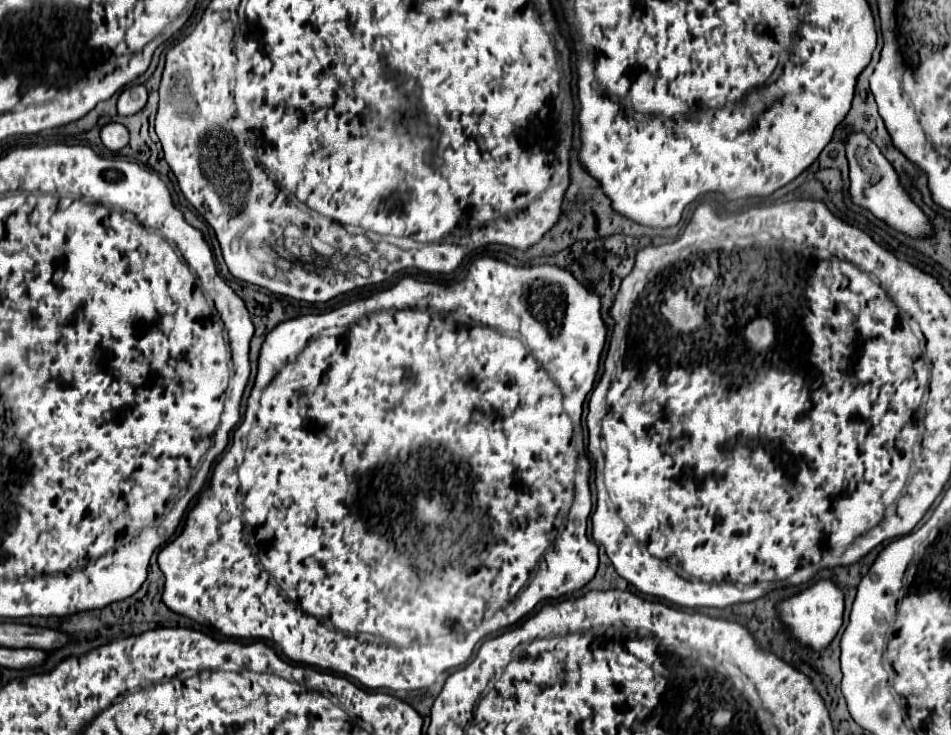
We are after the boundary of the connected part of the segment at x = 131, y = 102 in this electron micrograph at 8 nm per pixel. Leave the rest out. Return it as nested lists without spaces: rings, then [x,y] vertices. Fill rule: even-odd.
[[[134,85],[134,87],[120,93],[120,97],[118,97],[118,115],[122,115],[122,117],[134,115],[134,113],[144,109],[146,101],[148,101],[146,87],[144,85]]]

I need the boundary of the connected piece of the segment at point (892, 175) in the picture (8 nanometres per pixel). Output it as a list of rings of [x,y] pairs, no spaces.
[[[862,131],[848,133],[846,159],[850,165],[850,195],[856,205],[872,211],[878,219],[886,221],[888,225],[892,225],[894,229],[898,229],[910,237],[932,235],[932,225],[930,225],[928,217],[920,211],[918,205],[912,203],[910,195],[904,189],[900,189],[900,181],[898,181],[894,167],[880,153],[878,145],[870,137],[866,137],[866,133],[862,133]]]

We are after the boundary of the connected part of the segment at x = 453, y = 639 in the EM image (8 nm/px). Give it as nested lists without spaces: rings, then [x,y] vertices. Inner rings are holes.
[[[492,257],[476,259],[468,277],[452,287],[405,276],[396,287],[376,293],[370,299],[325,314],[309,314],[280,323],[266,335],[254,387],[247,401],[246,411],[250,401],[258,401],[256,419],[252,425],[244,423],[236,431],[234,447],[222,455],[214,469],[212,485],[200,495],[196,507],[188,513],[182,533],[166,543],[158,553],[158,565],[166,577],[162,597],[166,607],[196,623],[210,623],[226,637],[272,641],[296,663],[354,677],[370,689],[414,691],[430,687],[440,673],[466,663],[474,645],[484,635],[514,625],[538,603],[578,591],[594,577],[598,569],[598,545],[586,535],[586,519],[592,509],[590,461],[584,451],[582,427],[578,423],[574,433],[574,425],[581,418],[582,401],[594,385],[604,343],[606,327],[600,317],[600,299],[580,285],[572,273],[552,265],[514,267]],[[328,327],[350,329],[342,335],[324,335],[324,329]],[[442,527],[444,533],[450,531],[456,537],[460,537],[462,531],[462,541],[456,541],[462,549],[456,547],[454,555],[444,555],[444,543],[448,543],[448,539],[430,539],[430,535],[442,537]],[[422,541],[424,563],[418,565],[418,559],[422,559],[418,553]],[[462,557],[478,559],[478,563],[470,561],[470,567],[464,567]]]

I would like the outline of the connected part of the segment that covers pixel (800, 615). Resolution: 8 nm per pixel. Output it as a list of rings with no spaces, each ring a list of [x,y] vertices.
[[[818,581],[812,587],[808,587],[806,591],[794,595],[790,599],[790,603],[788,603],[788,611],[786,611],[786,601],[782,601],[778,605],[778,611],[780,611],[780,619],[784,621],[784,625],[788,623],[792,627],[794,635],[802,643],[806,643],[806,645],[814,647],[816,651],[820,651],[820,649],[824,649],[834,639],[834,635],[842,627],[844,595],[842,595],[842,591],[832,581]]]

